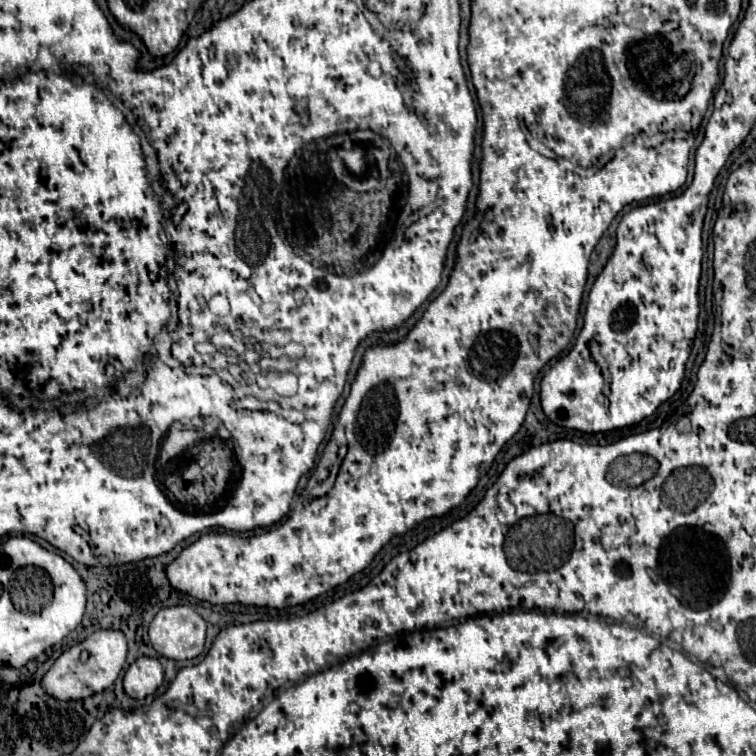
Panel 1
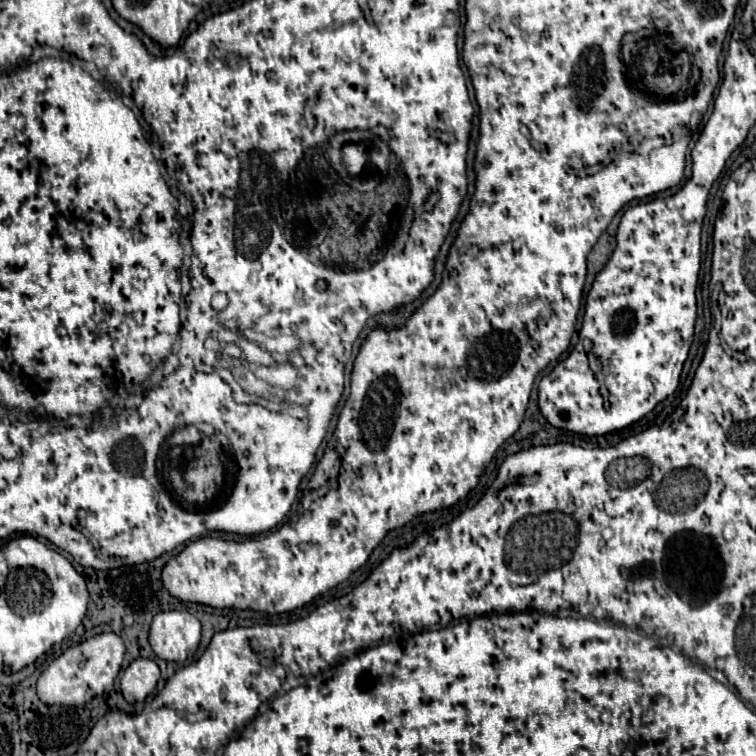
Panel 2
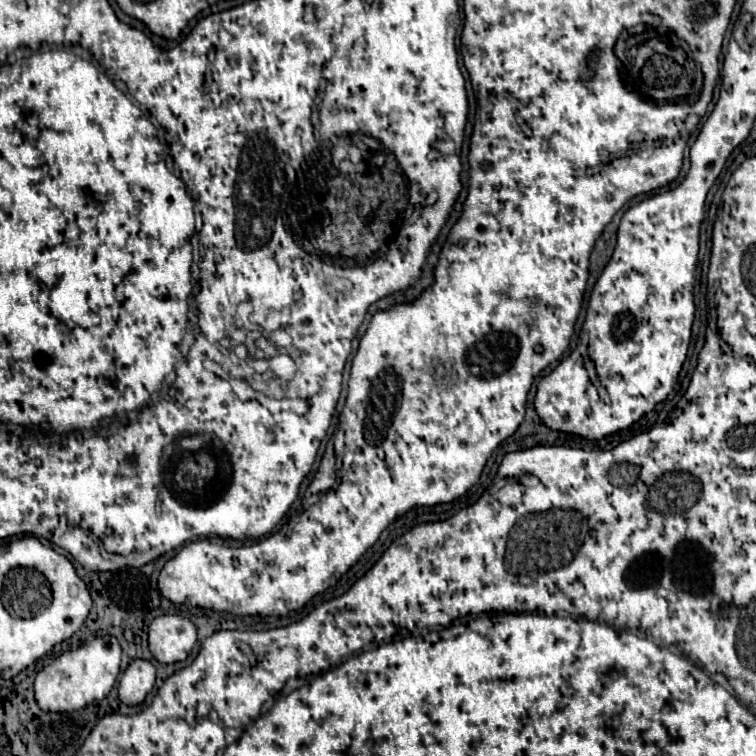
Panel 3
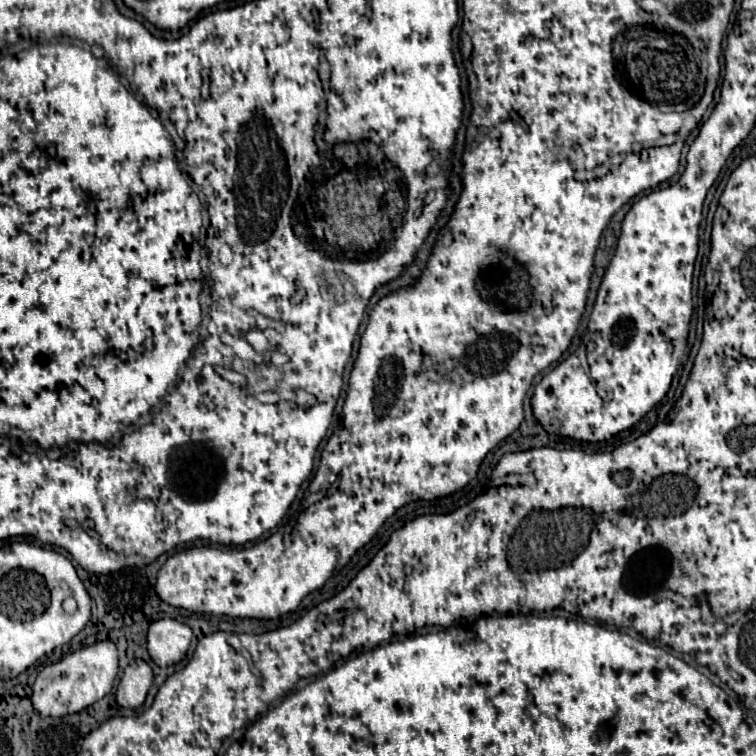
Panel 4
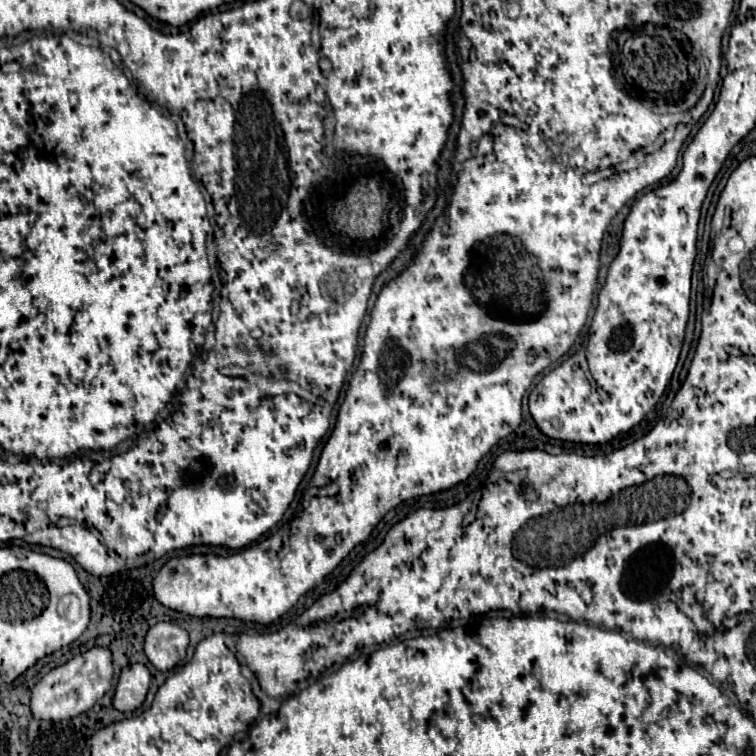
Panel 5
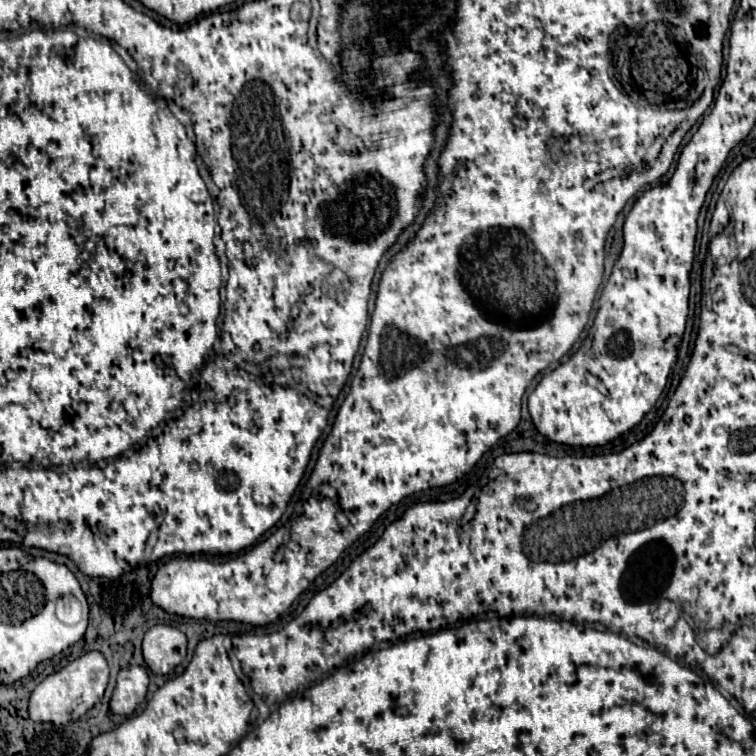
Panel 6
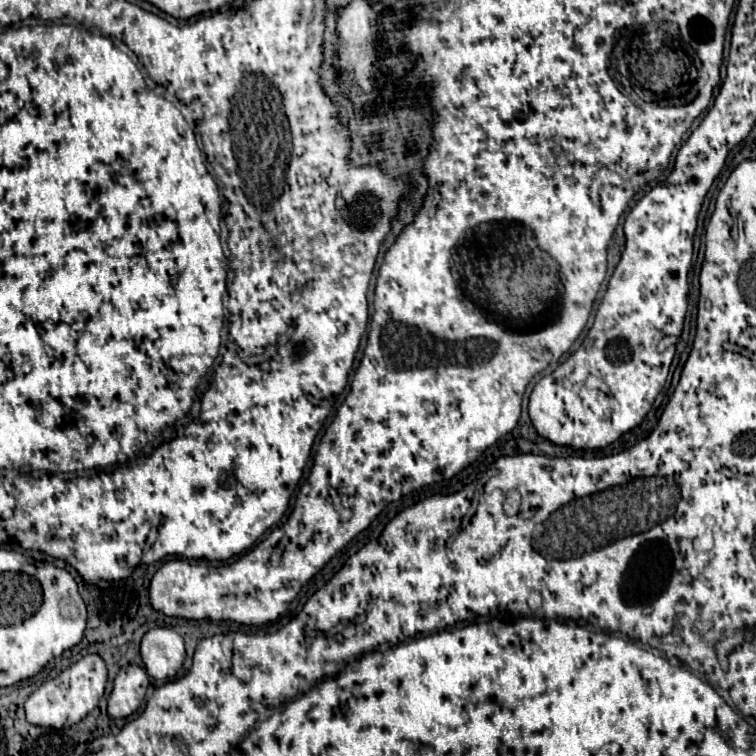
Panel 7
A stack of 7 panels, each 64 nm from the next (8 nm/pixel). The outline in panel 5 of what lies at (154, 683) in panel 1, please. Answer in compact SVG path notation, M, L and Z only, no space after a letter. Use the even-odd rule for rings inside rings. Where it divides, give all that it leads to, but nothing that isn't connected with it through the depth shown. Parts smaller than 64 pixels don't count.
M130 664L122 668L112 700L114 708L120 712L134 712L136 708L140 708L150 688L150 678L150 670L144 664Z

